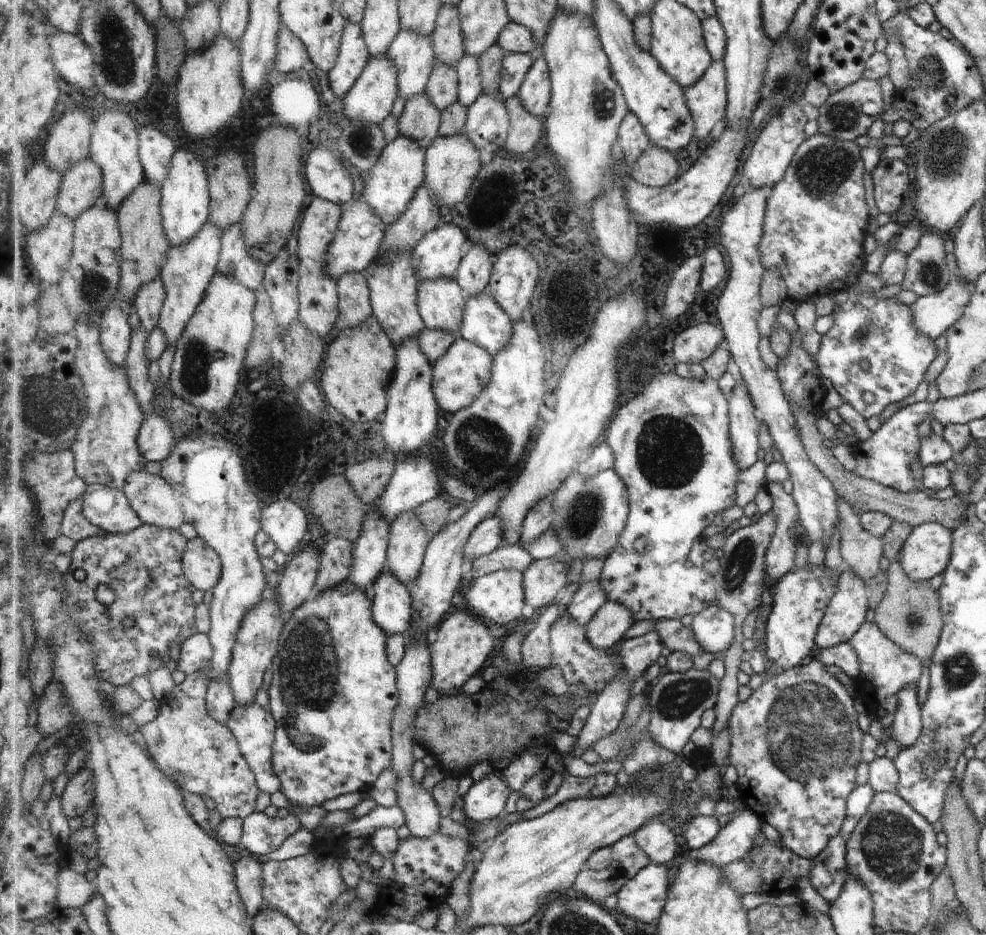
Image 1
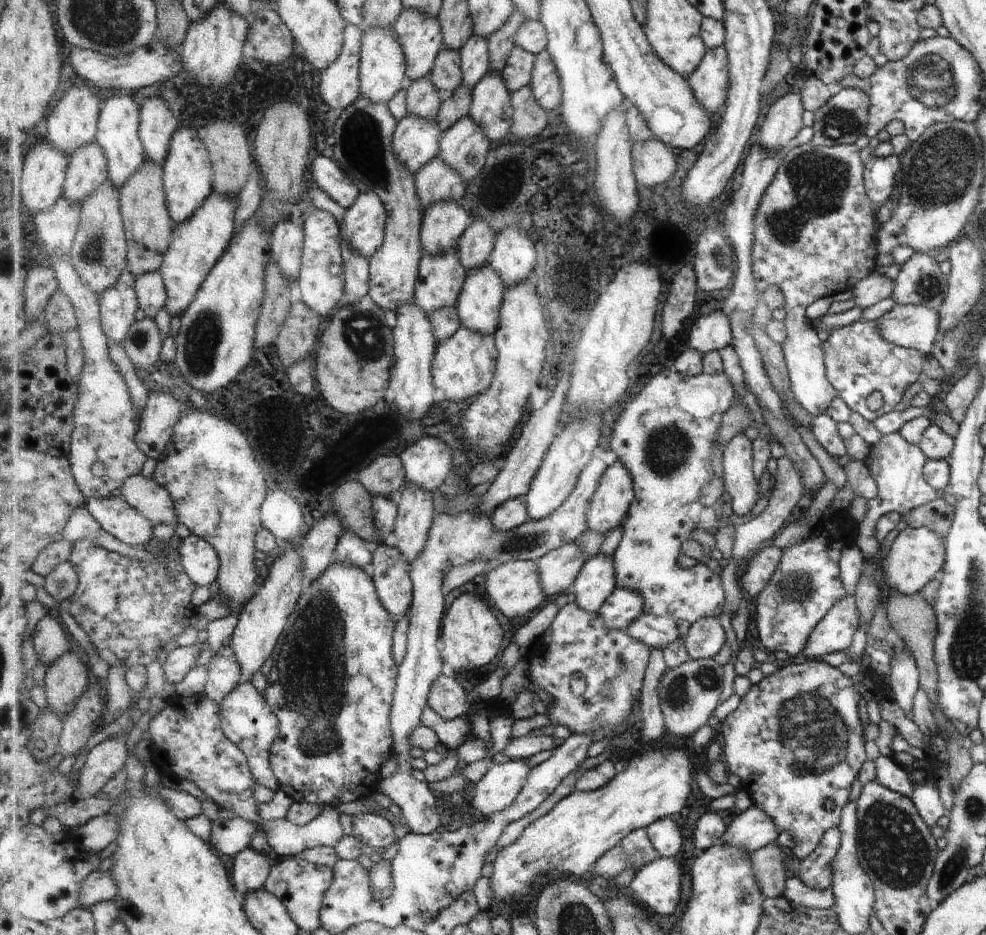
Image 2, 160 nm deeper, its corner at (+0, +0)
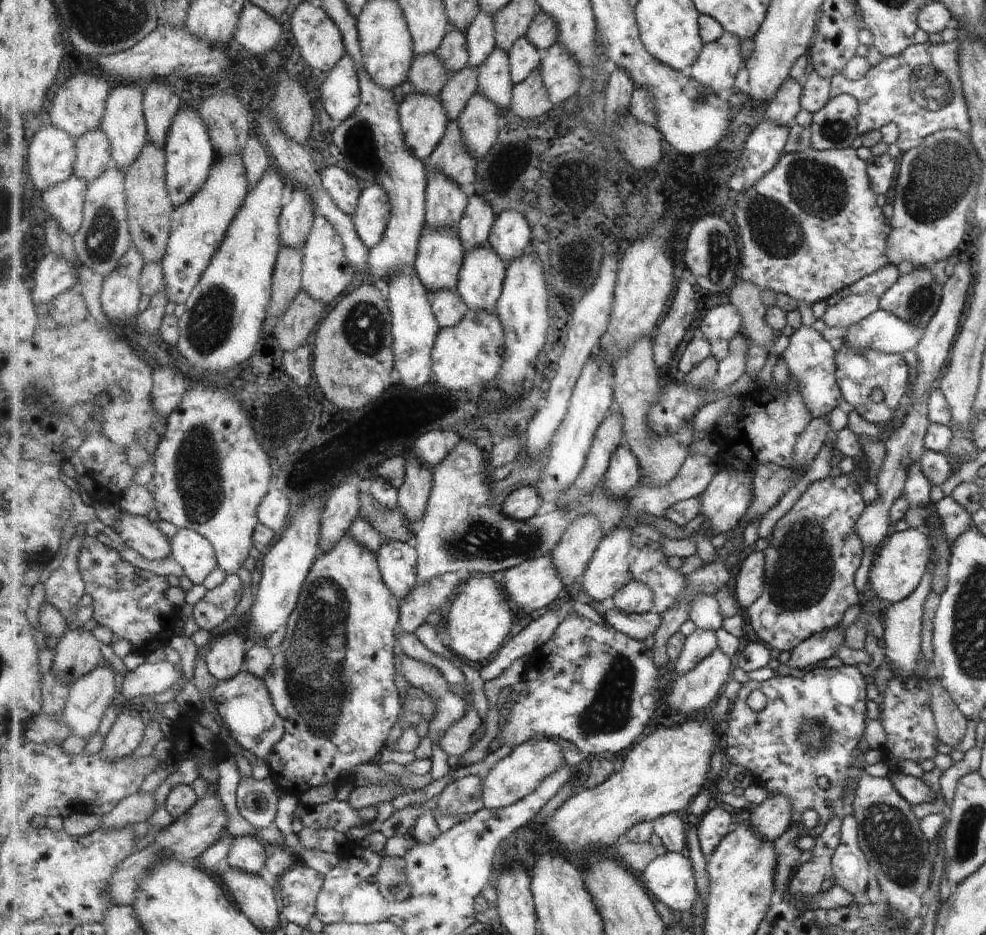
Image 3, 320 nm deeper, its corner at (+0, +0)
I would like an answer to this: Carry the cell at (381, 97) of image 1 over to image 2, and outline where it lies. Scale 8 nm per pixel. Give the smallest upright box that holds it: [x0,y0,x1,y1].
[360,23,408,103]

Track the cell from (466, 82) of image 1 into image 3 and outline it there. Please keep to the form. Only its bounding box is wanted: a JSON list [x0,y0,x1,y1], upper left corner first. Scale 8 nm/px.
[467,10,497,68]

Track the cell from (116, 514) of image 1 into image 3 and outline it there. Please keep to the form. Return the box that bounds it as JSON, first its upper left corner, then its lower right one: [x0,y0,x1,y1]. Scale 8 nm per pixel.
[112,509,172,560]

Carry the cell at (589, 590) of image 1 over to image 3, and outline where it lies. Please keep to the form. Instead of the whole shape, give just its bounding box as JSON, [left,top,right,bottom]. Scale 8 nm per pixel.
[580,526,636,602]

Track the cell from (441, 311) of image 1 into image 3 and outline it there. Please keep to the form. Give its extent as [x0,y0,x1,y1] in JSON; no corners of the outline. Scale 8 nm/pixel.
[416,227,467,293]

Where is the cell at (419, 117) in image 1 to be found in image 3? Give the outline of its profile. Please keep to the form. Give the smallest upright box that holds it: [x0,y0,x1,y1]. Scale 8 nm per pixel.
[408,54,449,98]

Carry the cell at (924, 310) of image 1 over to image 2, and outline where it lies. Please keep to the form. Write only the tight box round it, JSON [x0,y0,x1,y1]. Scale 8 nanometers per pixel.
[873,305,938,356]

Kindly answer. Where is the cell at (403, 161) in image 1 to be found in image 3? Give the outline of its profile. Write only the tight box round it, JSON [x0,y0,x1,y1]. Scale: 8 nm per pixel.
[399,92,450,161]

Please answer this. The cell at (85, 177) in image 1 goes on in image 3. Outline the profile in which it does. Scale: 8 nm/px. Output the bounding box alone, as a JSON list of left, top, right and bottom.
[75,128,116,184]

